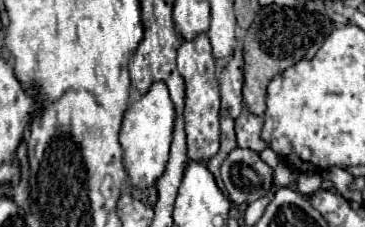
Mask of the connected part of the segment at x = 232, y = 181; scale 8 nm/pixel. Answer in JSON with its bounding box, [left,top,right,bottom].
[221,149,273,203]

